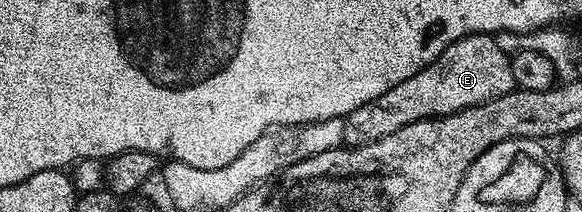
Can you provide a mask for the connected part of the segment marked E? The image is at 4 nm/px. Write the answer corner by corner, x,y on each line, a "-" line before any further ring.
472,33
449,45
449,49
445,49
429,65
425,65
421,73
413,73
413,77
401,81
401,85
393,85
393,89
381,93
381,97
377,97
372,103
367,103
347,114
343,119
343,143
348,147
360,147
381,137
389,137
397,133
397,129
405,129
405,125
410,123
422,119
441,119
444,115
452,115
476,107
487,103
490,99
508,95
514,90
516,86
511,72
510,58
501,49
497,49
494,38
490,34

